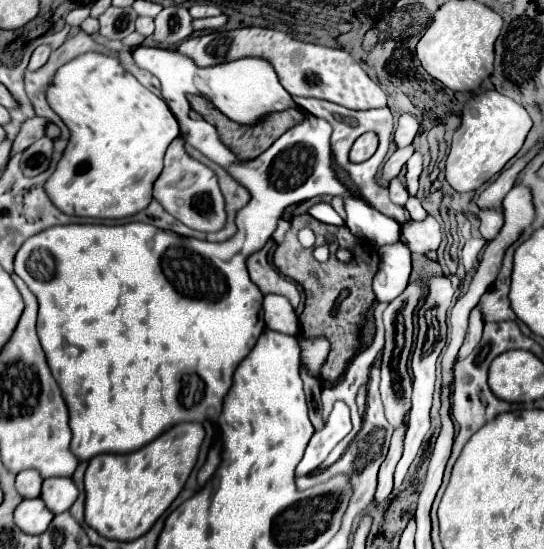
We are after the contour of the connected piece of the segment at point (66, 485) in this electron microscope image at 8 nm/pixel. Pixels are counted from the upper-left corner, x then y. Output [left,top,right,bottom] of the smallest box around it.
[40,477,78,513]

